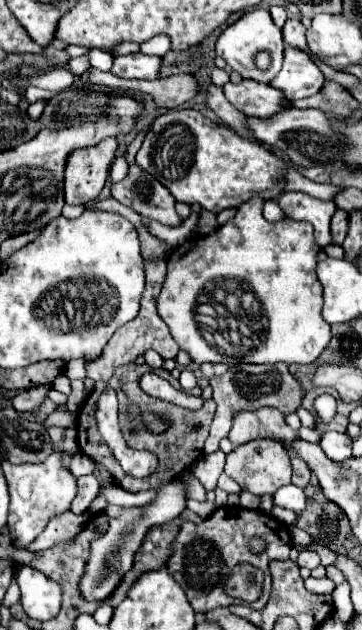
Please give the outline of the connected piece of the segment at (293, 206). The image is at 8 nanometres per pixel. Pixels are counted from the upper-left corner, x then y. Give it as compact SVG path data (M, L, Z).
M283 192L277 198L277 202L279 202L279 206L281 206L281 210L285 212L287 218L305 220L305 222L313 224L315 238L317 238L317 244L321 248L333 244L331 230L329 230L331 218L337 210L337 206L333 202L317 200L309 194L303 194L303 192Z

